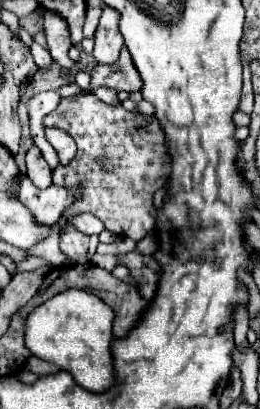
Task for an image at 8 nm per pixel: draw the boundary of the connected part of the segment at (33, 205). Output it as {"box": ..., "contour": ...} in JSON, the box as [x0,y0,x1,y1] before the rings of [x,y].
{"box":[18,178,78,226],"contour":[[[28,178],[20,184],[18,200],[30,210],[32,218],[40,226],[48,226],[60,220],[66,206],[70,206],[78,196],[78,190],[66,190],[58,186],[50,186],[46,190],[38,190]]]}

